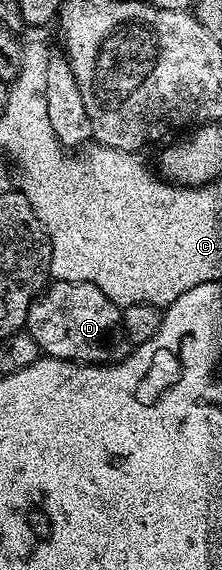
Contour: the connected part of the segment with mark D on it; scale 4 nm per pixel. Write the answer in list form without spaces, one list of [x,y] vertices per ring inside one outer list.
[[[52,280],[44,291],[32,301],[28,311],[26,331],[38,342],[41,353],[59,360],[76,360],[79,364],[107,364],[119,362],[128,355],[130,341],[124,335],[124,318],[121,305],[116,304],[98,286],[90,282],[70,282],[69,280]]]

